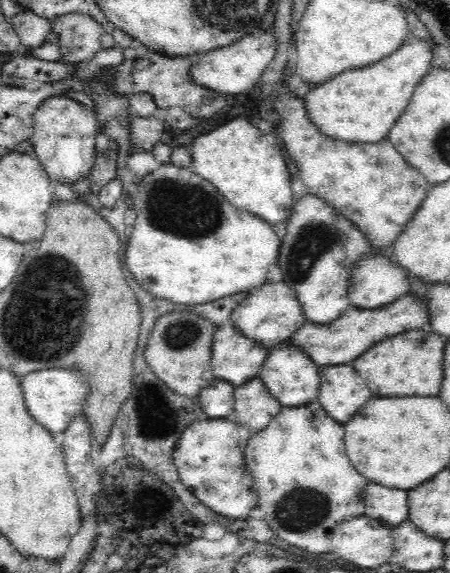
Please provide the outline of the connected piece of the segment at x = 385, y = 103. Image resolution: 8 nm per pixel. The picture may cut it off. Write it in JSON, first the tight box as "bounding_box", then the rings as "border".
{"bounding_box":[304,41,431,144],"border":[[[405,41],[393,54],[375,64],[351,69],[331,80],[313,86],[304,96],[307,119],[319,133],[331,140],[353,144],[375,144],[388,138],[389,131],[399,120],[414,94],[414,88],[431,70],[430,41]]]}

